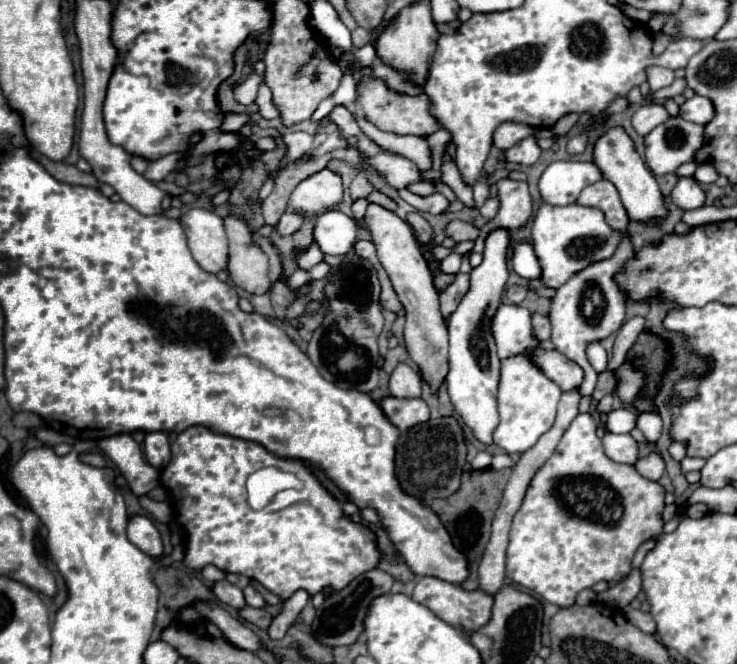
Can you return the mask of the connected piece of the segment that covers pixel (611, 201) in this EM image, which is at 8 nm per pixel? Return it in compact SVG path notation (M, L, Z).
M599 180L595 184L589 184L577 198L577 204L583 206L593 206L605 212L607 222L619 230L621 234L627 234L627 212L619 200L619 192L615 190L615 186L607 180Z

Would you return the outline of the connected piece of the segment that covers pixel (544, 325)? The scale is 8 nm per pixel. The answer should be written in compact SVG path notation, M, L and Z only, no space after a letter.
M533 314L533 330L535 330L535 338L539 338L541 342L543 340L549 340L551 338L551 322L549 322L549 316Z

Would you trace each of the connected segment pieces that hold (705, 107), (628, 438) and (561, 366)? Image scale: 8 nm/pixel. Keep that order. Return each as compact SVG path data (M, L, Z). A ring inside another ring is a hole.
M693 96L679 106L679 118L695 122L695 124L707 124L713 118L711 102L703 96Z
M607 432L603 436L603 448L605 454L615 460L615 462L623 462L623 464L635 464L639 458L639 446L633 440L631 434L611 434Z
M537 348L533 352L533 362L543 370L547 378L555 380L563 392L571 392L583 382L583 368L557 350Z

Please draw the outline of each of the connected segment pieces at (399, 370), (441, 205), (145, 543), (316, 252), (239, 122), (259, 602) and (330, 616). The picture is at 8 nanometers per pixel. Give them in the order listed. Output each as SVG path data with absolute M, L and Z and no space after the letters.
M399 364L389 378L389 392L395 398L419 398L421 396L421 376L407 364Z
M399 190L399 194L401 194L403 200L407 200L409 204L413 204L421 212L443 212L449 206L449 202L445 200L444 196L438 195L438 193L429 196L420 196L419 194L409 192L409 190Z
M139 514L133 516L127 526L127 536L137 548L141 548L149 556L159 556L163 552L159 530L147 516L139 516Z
M311 242L307 248L297 250L297 258L295 258L295 262L297 262L297 266L299 266L301 270L311 270L317 262L323 260L323 256L325 256L325 254L321 252L319 244L317 244L317 242Z
M241 112L241 114L229 114L223 122L223 130L227 132L241 132L243 126L251 120L251 116L247 112Z
M247 586L247 588L243 590L243 594L245 594L247 606L253 606L253 608L263 608L263 606L265 606L265 600L261 598L261 594L259 594L253 586Z
M375 568L367 574L361 574L357 576L349 586L345 586L343 590L339 590L337 594L329 596L323 606L317 610L317 616L311 624L311 636L319 642L319 644L325 644L329 648L335 648L335 646L351 646L355 644L361 636L363 636L363 622L365 622L365 616L369 612L369 604L377 598L377 596L385 596L391 592L391 586L393 586L393 576L383 572L381 568Z

